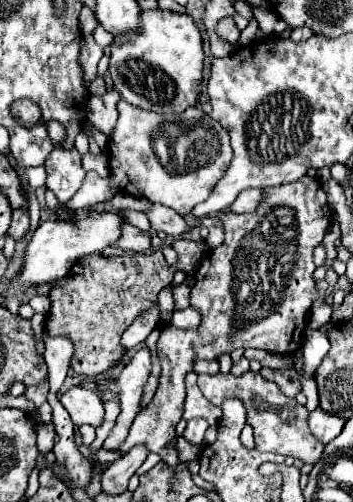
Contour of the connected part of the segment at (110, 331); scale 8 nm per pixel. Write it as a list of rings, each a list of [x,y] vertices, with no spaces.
[[[175,240],[171,244],[177,252],[179,252],[179,264],[177,266],[167,266],[163,252],[155,250],[151,254],[131,254],[131,256],[89,256],[83,262],[79,260],[71,272],[67,274],[67,278],[53,286],[49,290],[49,298],[51,298],[51,308],[47,312],[47,320],[45,320],[45,332],[49,336],[67,336],[73,342],[73,358],[71,358],[71,368],[77,374],[85,374],[85,376],[97,376],[101,372],[107,372],[111,366],[115,366],[123,354],[125,348],[121,344],[121,334],[127,330],[127,326],[139,318],[143,312],[147,312],[149,308],[155,306],[157,302],[157,294],[173,280],[173,274],[177,270],[187,270],[187,274],[193,274],[197,264],[201,262],[201,258],[207,254],[207,246],[205,242],[193,242],[193,240]]]

